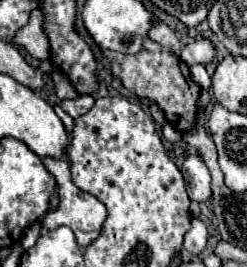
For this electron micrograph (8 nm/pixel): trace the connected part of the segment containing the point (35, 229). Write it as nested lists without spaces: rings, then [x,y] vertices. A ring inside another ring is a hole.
[[[38,221],[38,223],[30,225],[30,229],[26,229],[26,233],[24,233],[22,241],[20,241],[20,243],[22,243],[22,247],[24,247],[24,249],[30,249],[30,247],[38,241],[40,233],[42,233],[42,221]]]

